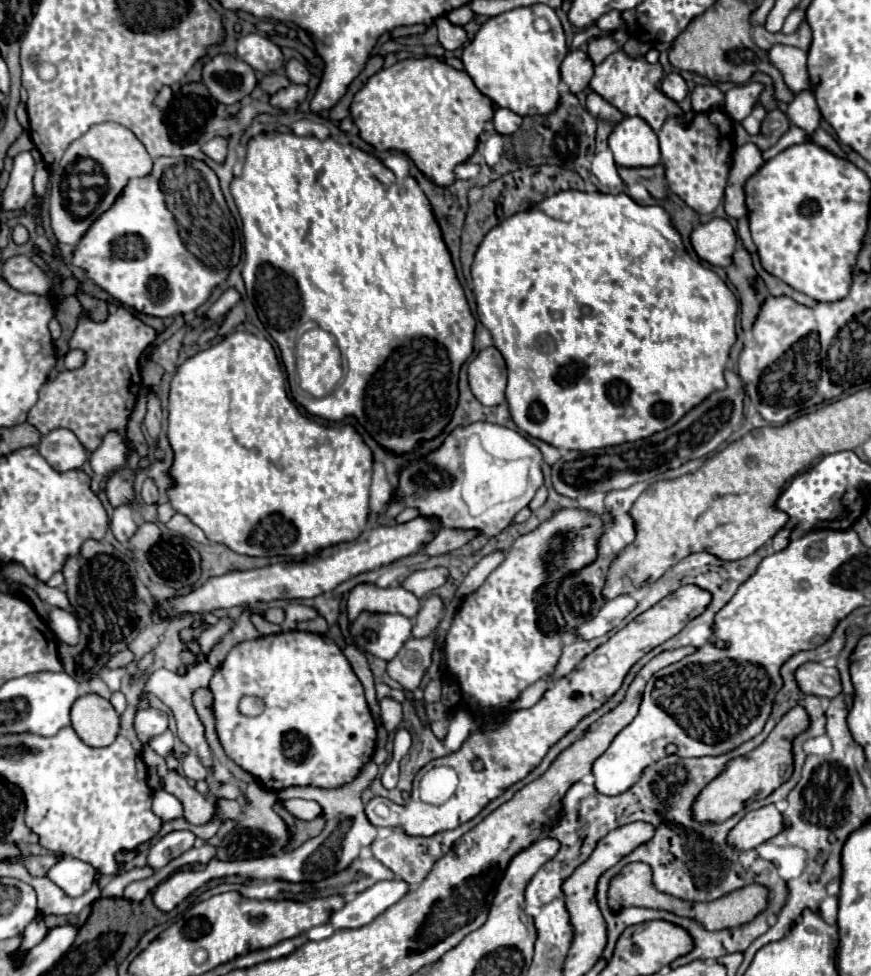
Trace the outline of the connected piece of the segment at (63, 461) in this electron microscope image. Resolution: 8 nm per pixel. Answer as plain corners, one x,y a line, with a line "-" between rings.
65,428
53,430
43,436
37,448
41,456
49,462
49,466
53,466
53,470
57,472
79,470
87,460
87,450
81,446
77,436

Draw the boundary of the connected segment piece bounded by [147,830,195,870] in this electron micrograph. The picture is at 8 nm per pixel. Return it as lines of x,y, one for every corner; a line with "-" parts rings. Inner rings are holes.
189,830
169,832
167,836
163,836
157,844
153,844
149,848
147,866
151,866
153,870
167,866
171,860
175,860
177,856
187,852
193,846
193,842
195,842
195,834

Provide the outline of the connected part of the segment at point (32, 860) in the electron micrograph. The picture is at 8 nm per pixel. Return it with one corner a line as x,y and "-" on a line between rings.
45,854
45,856
17,856
17,858
9,858
5,862
23,862
23,866
29,870
29,874
33,874
33,876
47,876
49,868
53,864
57,864
59,860
61,860
61,856

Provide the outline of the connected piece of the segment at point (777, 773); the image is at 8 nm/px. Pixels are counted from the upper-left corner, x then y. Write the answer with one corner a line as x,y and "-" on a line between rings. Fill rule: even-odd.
795,706
787,712
781,722
773,728
769,738
757,746
747,756
735,758
727,764
727,770
717,776
695,800
693,814
701,822
723,822
745,808
745,804
753,798
767,798
775,792
783,782
787,782
793,774
793,738
809,728
809,714
803,706

